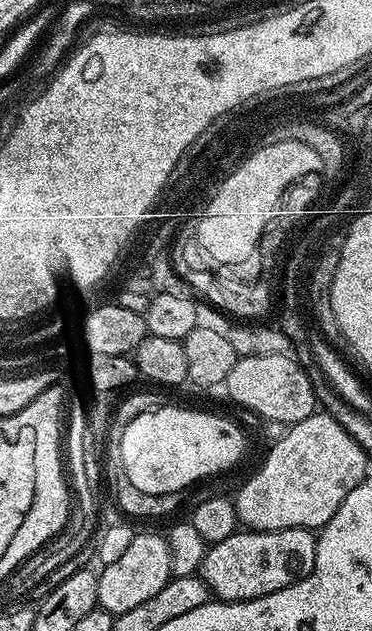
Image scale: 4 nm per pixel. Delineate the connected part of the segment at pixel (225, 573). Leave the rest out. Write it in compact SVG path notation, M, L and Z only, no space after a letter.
M285 528L284 530L240 529L225 540L208 545L201 567L201 576L207 587L220 602L248 602L269 596L296 581L295 569L306 572L315 563L316 535L310 530Z

